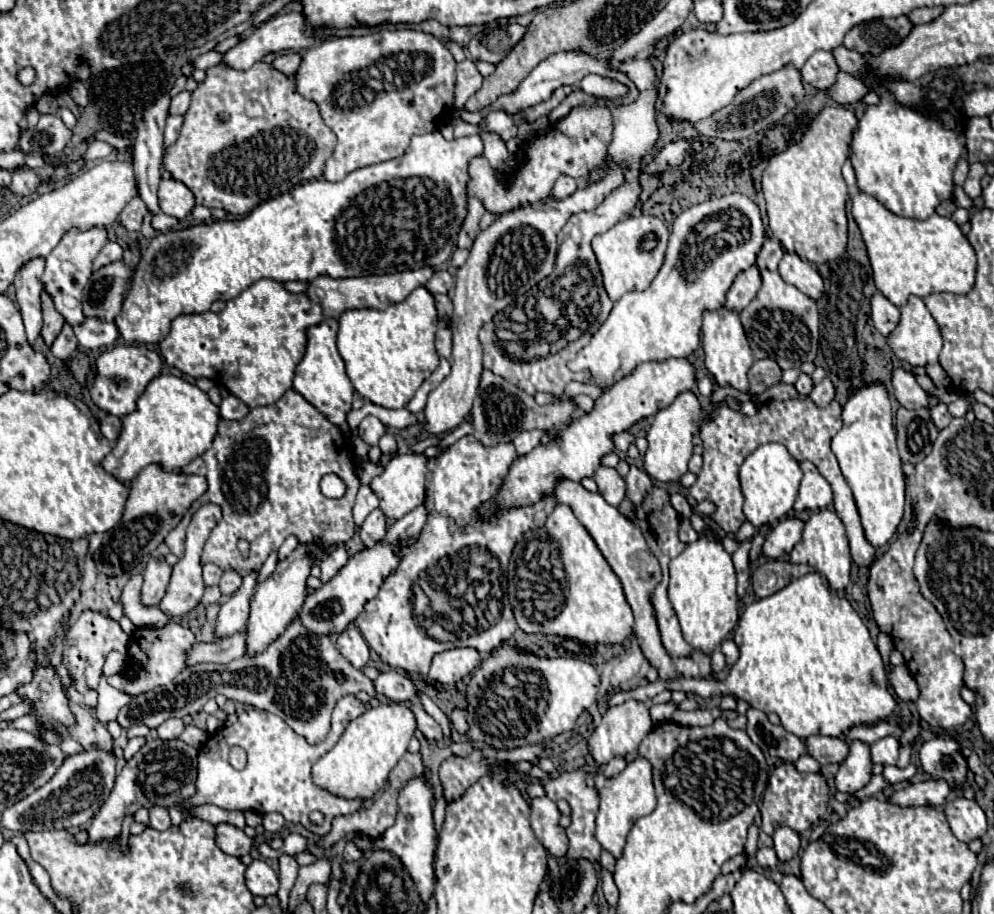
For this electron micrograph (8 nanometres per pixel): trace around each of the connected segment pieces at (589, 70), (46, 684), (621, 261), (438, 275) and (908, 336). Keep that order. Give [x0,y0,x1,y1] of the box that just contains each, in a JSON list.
[[455,52,635,124],[19,664,73,728],[593,216,669,302],[427,270,453,294],[885,296,943,366]]

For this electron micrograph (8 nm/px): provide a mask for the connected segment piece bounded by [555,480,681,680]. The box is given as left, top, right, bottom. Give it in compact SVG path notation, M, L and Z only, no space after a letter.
M561 480L559 486L555 488L555 496L557 502L567 504L573 508L575 516L579 518L579 522L587 528L587 532L593 536L597 548L601 550L601 554L605 556L605 560L609 562L609 566L613 568L613 572L619 576L627 602L635 614L635 634L639 640L639 648L643 652L643 656L647 658L647 662L657 668L659 678L661 680L679 680L681 674L677 672L671 656L667 654L663 642L661 642L661 634L659 634L659 626L657 626L657 616L653 610L653 590L659 586L661 582L661 566L659 560L651 554L643 532L639 526L635 526L625 514L621 514L621 510L617 506L611 506L601 494L591 494L587 492L581 484L571 482L571 480Z

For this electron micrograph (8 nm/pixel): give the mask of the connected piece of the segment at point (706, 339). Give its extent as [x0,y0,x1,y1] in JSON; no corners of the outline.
[703,306,755,392]

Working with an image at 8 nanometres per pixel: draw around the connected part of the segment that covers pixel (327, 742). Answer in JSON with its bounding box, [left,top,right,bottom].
[177,694,367,836]

